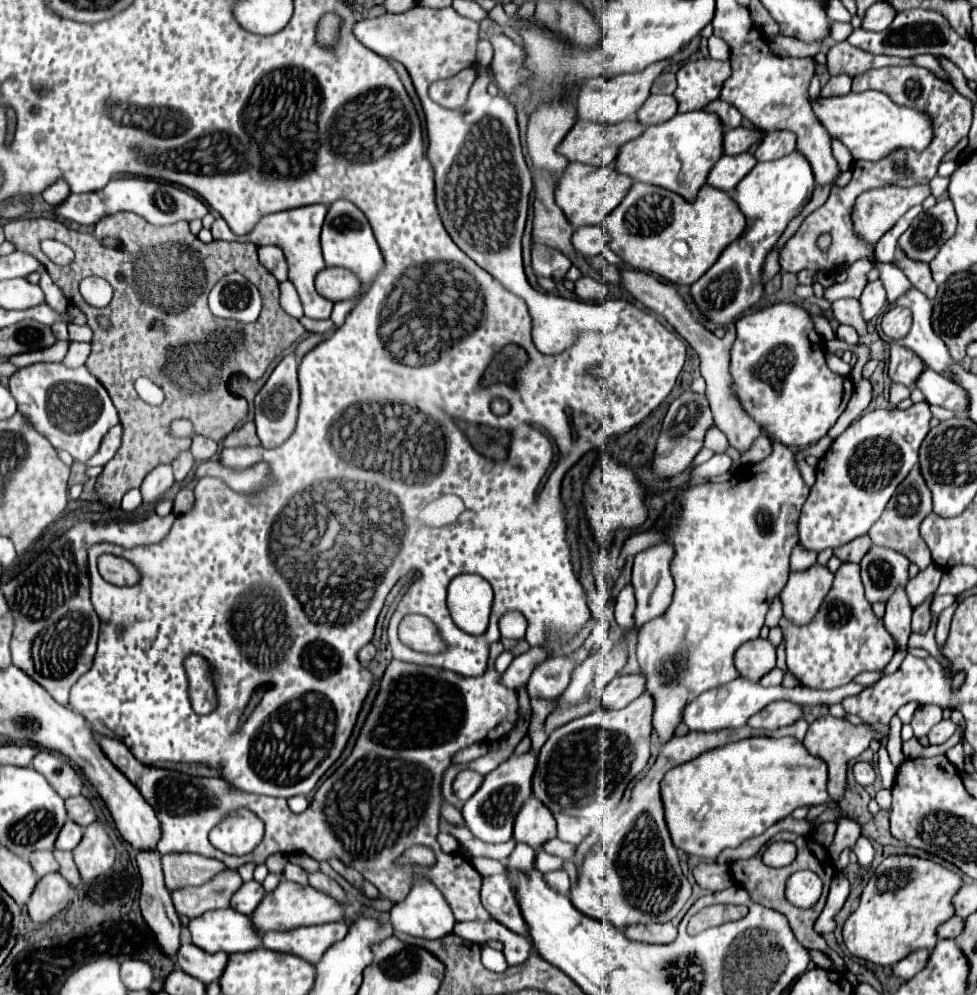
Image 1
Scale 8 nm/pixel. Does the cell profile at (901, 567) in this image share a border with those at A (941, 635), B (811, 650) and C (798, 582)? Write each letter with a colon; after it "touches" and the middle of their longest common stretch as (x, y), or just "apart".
A: apart
B: touches (863, 586)
C: apart

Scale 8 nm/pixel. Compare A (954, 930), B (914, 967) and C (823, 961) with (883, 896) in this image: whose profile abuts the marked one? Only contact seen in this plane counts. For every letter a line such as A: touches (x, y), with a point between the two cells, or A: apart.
A: touches (942, 923)
B: touches (911, 953)
C: apart

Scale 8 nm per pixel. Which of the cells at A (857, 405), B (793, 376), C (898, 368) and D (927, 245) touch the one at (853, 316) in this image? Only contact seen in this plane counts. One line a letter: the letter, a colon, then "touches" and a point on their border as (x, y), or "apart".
A: apart
B: apart
C: apart
D: apart

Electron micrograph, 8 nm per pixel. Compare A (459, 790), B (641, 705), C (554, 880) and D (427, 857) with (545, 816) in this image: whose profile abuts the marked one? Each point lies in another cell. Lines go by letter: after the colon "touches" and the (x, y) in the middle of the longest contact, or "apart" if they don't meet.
A: apart
B: touches (541, 801)
C: apart
D: apart

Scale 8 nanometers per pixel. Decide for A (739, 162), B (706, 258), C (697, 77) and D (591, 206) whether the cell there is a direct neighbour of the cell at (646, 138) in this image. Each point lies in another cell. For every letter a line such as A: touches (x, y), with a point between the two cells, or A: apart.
A: touches (712, 167)
B: touches (671, 190)
C: touches (693, 110)
D: touches (624, 173)

